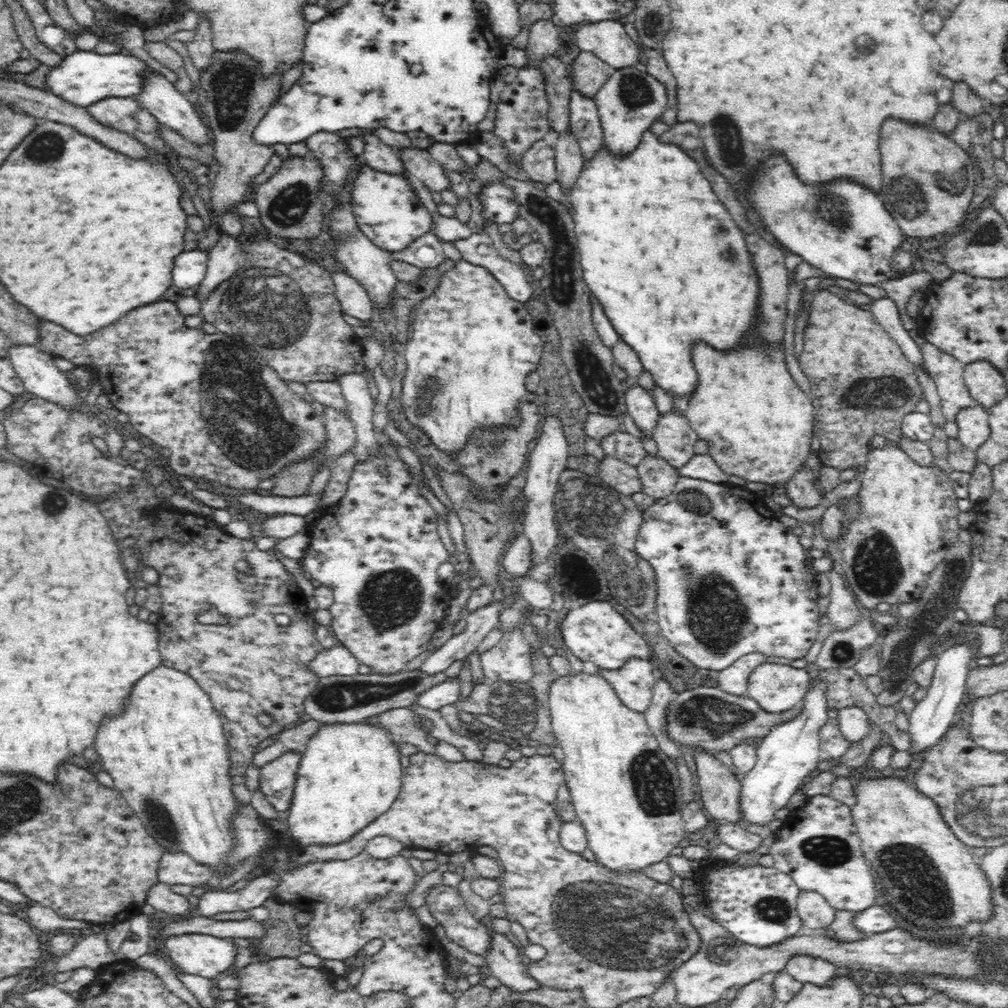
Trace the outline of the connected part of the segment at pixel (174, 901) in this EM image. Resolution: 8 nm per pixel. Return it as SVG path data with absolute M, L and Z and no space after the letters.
M158 883L147 890L146 903L153 906L156 910L169 915L188 915L193 908L190 902L184 897L174 893L170 886Z

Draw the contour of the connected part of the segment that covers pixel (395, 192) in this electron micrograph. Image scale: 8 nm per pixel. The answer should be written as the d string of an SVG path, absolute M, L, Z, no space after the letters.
M356 158L356 164L357 164L357 165L360 165L360 172L358 172L358 176L356 176L356 178L354 178L354 184L352 184L352 198L351 198L351 199L350 199L350 200L348 200L348 201L349 201L349 202L350 202L350 205L351 205L351 212L352 212L352 214L353 214L353 216L354 216L354 218L355 218L355 219L356 219L356 222L357 222L357 226L358 226L358 227L359 227L359 230L360 230L360 231L361 231L361 233L363 233L363 234L364 234L364 235L365 235L365 236L366 236L366 237L367 237L367 238L368 238L368 239L369 239L369 240L370 240L370 241L371 241L371 242L372 242L372 243L373 243L373 244L374 244L374 245L375 245L375 246L378 246L378 247L380 247L380 248L382 248L382 249L384 249L384 250L386 250L386 251L390 251L390 252L396 252L396 251L399 251L399 250L402 250L402 249L403 249L403 248L406 248L406 247L408 247L408 246L410 246L410 244L412 244L412 242L414 242L414 240L416 240L416 238L420 238L420 236L424 236L424 234L428 234L428 233L430 233L430 231L431 231L431 228L432 228L432 227L433 227L433 226L434 226L434 224L433 224L433 222L432 222L432 217L430 217L430 214L429 214L429 213L428 213L428 210L427 210L427 209L426 209L426 208L425 208L425 207L424 207L424 204L423 204L423 203L422 203L422 202L421 202L421 199L420 199L420 198L419 198L419 196L418 196L418 195L417 195L417 194L416 194L416 192L415 192L415 186L414 186L414 184L415 184L415 182L411 182L411 180L412 180L412 178L409 178L409 176L406 176L406 177L402 177L402 175L394 175L394 174L387 174L387 173L384 173L384 172L381 172L381 171L376 171L376 170L374 170L374 169L372 169L372 168L371 168L371 167L368 167L368 164L367 164L367 163L366 163L366 162L365 162L365 164L358 164L358 163L359 163L359 161L358 161L358 158Z

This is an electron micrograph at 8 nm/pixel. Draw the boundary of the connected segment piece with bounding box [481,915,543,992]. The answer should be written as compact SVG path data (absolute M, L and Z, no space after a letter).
M487 915L481 922L491 934L490 948L483 957L492 975L514 992L528 992L543 987L538 980L526 972L526 966L520 959L519 945L512 937L494 932L490 926L491 919L492 915Z

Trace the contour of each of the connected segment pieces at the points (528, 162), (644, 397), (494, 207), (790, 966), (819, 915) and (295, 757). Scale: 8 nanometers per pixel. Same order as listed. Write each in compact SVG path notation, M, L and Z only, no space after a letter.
M538 140L526 150L520 162L523 173L530 182L545 187L556 181L555 149Z
M639 385L625 388L625 401L629 415L632 417L638 430L646 436L653 438L653 430L660 414L654 404L653 396Z
M493 183L488 187L482 186L482 193L478 196L482 202L482 218L496 224L512 224L518 215L518 201L514 190L504 183Z
M796 954L788 960L784 970L798 982L830 986L835 976L835 968L836 966L826 959L808 954Z
M799 890L796 910L803 924L819 931L826 930L834 922L836 912L826 898L811 890Z
M289 750L260 767L259 790L276 810L288 810L292 804L301 755Z

